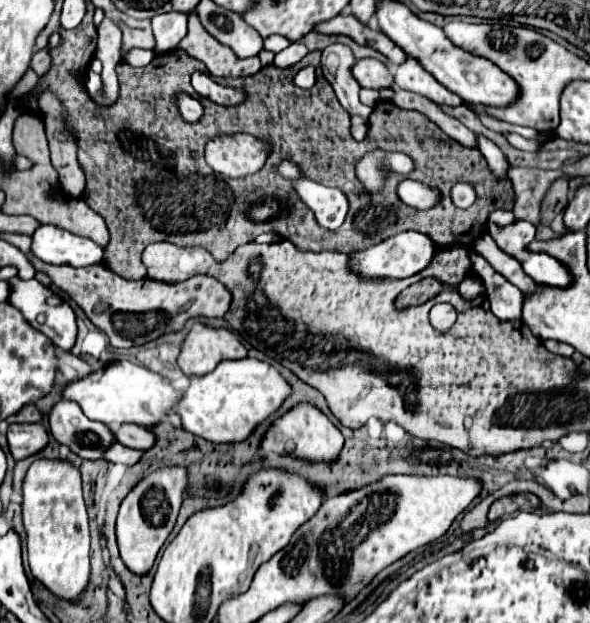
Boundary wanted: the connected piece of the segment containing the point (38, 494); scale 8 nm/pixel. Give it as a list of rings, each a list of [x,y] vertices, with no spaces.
[[[36,459],[22,483],[22,523],[26,529],[28,563],[32,575],[46,585],[60,599],[74,601],[90,579],[90,531],[88,513],[82,499],[82,475],[80,469],[68,459]]]

